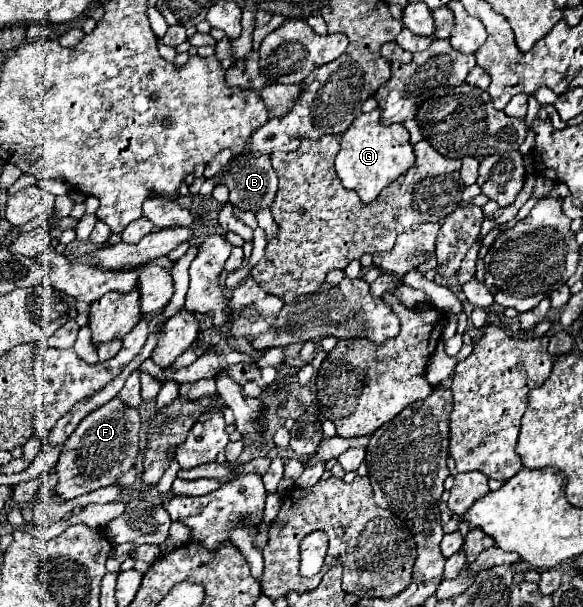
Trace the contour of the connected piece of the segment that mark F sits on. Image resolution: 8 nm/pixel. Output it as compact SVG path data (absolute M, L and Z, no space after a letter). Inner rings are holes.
M117 397L91 411L77 425L71 439L61 449L61 457L57 463L57 495L63 499L73 499L95 489L113 485L117 477L121 477L135 465L135 459L139 455L139 427L139 411L131 407L125 409L125 403L121 403L121 399Z

